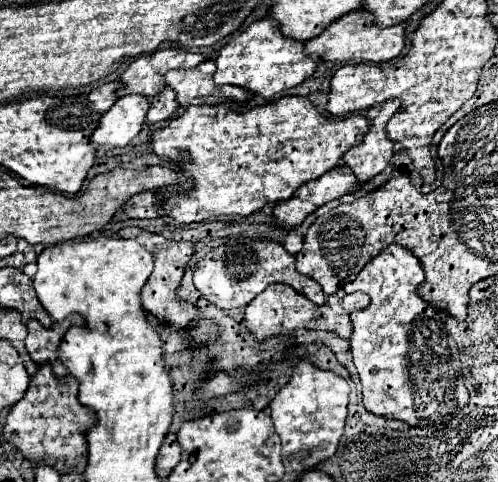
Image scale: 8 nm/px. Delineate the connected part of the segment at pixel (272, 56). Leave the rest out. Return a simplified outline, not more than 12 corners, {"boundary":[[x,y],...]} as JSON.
{"boundary":[[273,18],[253,22],[215,60],[217,86],[267,100],[317,66]]}

